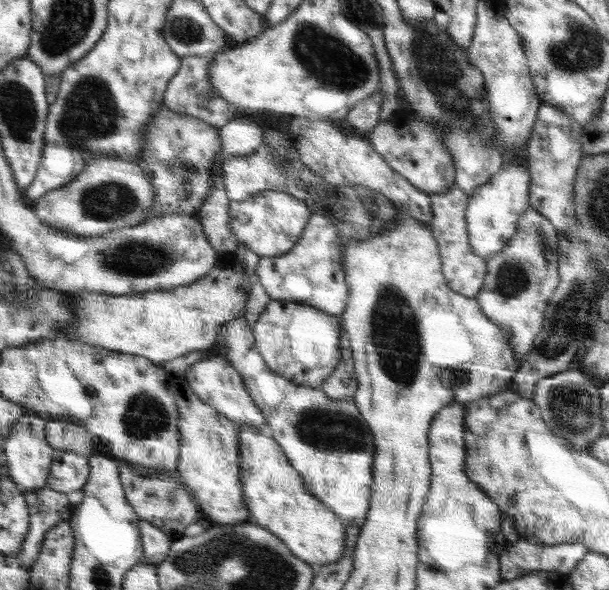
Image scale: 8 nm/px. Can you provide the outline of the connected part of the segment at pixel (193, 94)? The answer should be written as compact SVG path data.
M228 38L221 52L212 52L202 56L181 57L180 68L170 78L170 82L168 82L162 105L169 108L172 112L177 112L177 114L185 114L185 116L204 120L210 123L210 126L218 129L221 129L227 122L236 118L238 113L233 106L223 100L221 96L218 96L215 88L211 88L207 71L209 64L215 59L218 53L228 52L234 46L236 44Z

